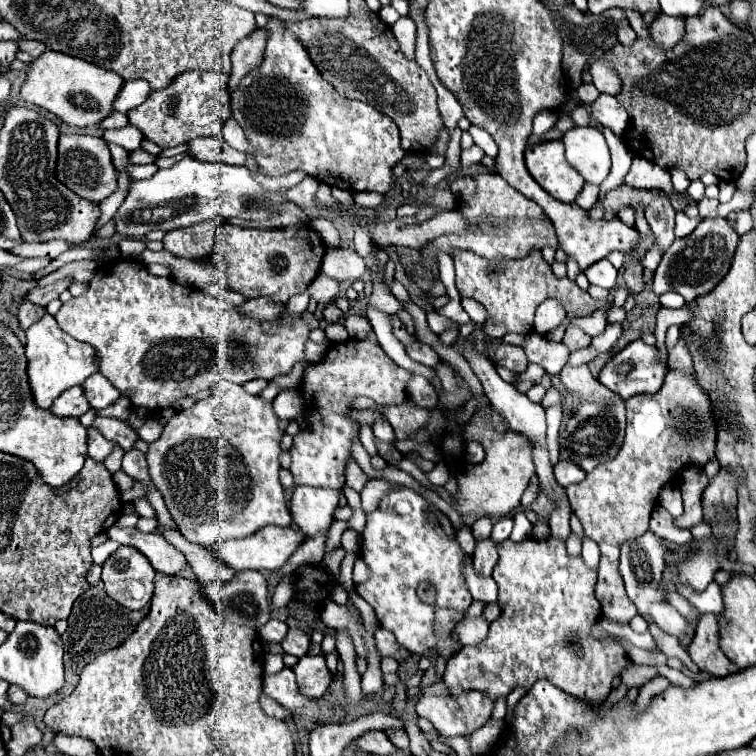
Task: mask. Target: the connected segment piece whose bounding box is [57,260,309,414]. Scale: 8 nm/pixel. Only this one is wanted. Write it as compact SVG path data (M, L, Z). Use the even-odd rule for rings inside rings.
M137 260L105 262L89 282L89 290L61 306L57 324L75 340L91 344L99 352L99 372L121 396L127 396L135 408L143 408L149 414L169 410L179 398L195 396L219 380L245 384L255 378L273 380L279 374L289 374L293 364L305 364L305 342L309 340L309 328L301 318L289 326L279 322L253 322L241 316L235 306L203 294L197 288L149 274Z

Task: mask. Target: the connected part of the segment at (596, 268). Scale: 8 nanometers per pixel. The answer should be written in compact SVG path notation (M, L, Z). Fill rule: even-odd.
M599 260L599 262L591 264L591 266L585 270L585 276L587 276L589 284L603 286L603 288L615 288L617 270L611 266L609 260Z

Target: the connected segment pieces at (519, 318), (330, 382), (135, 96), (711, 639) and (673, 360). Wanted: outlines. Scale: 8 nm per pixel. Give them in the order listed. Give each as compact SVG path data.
M455 250L451 258L455 262L455 282L461 298L473 298L479 304L483 304L483 308L487 310L483 332L493 340L509 332L517 334L533 332L535 310L547 298L561 302L567 316L589 316L597 308L595 306L597 302L587 292L583 292L573 280L557 278L551 272L551 266L543 262L541 250L531 250L527 258L517 260L503 258L493 272L489 272L489 260L473 254L471 250Z
M373 332L363 340L349 338L347 342L333 344L325 358L317 364L307 364L299 392L303 394L303 412L307 414L309 430L299 430L293 436L291 468L295 484L319 488L343 488L345 468L353 458L351 446L359 438L359 424L351 420L351 402L357 396L369 396L377 406L403 404L407 400L407 382L411 374L399 368L379 346Z
M129 80L125 82L121 94L117 96L115 110L117 112L129 112L145 102L145 98L151 94L151 86L147 80Z
M703 614L699 618L695 638L689 644L687 652L689 652L689 656L693 658L693 662L697 664L699 670L711 672L713 676L721 678L721 676L729 676L733 672L737 672L739 668L719 648L717 630L719 630L717 616L715 614Z
M679 338L677 346L669 352L669 368L685 372L685 374L689 374L693 370L693 360L691 360L691 354L689 354L683 338Z

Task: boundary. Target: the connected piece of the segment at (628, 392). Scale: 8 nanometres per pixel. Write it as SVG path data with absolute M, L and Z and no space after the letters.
M641 340L631 342L629 346L625 346L621 352L617 352L599 372L597 380L607 386L609 390L613 390L615 394L619 394L623 400L635 396L635 394L653 394L663 386L663 378L665 378L665 366L659 360L657 348L655 346L647 346Z

